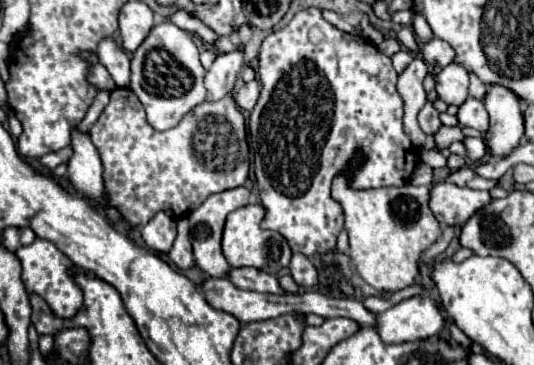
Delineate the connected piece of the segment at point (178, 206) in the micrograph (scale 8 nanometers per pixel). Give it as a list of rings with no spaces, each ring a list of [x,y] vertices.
[[[116,88],[110,92],[108,106],[90,128],[90,136],[104,164],[108,200],[136,228],[148,224],[158,210],[184,218],[210,194],[242,186],[248,178],[246,124],[232,94],[218,102],[202,102],[178,126],[158,132],[148,124],[136,94],[130,88]]]

